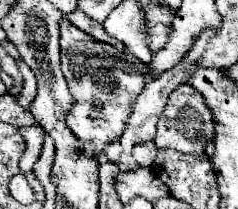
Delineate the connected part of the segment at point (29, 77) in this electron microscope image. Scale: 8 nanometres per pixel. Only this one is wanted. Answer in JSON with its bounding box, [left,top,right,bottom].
[18,63,37,110]

